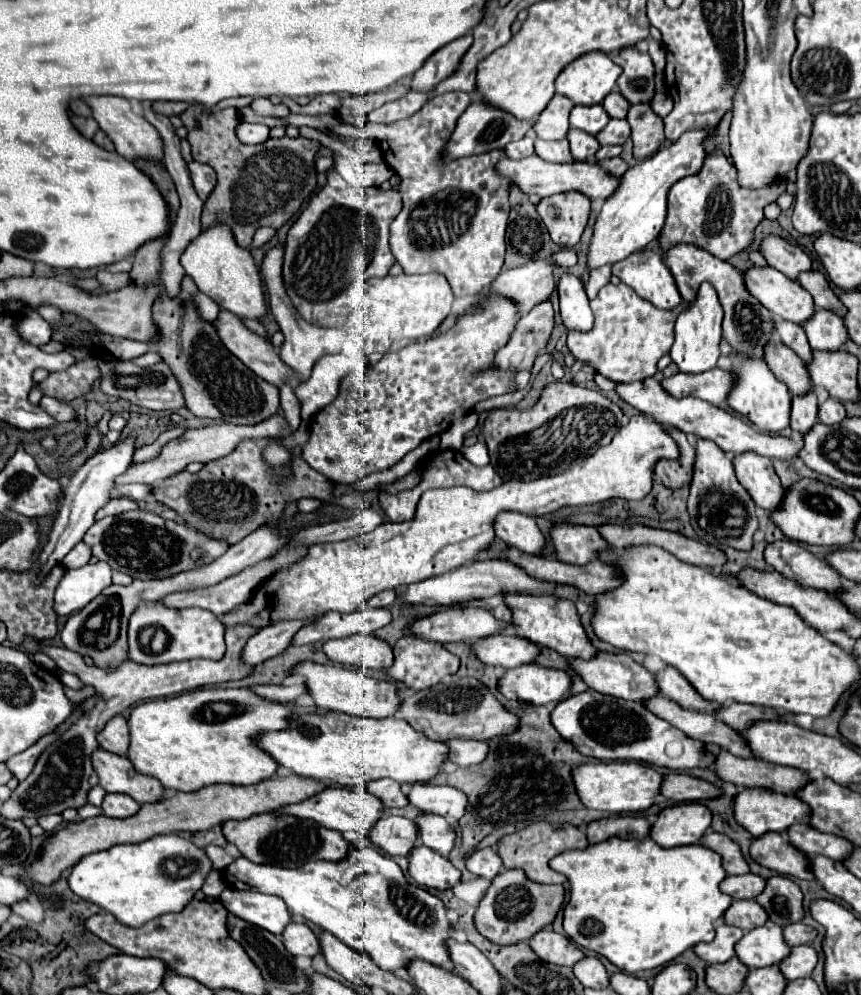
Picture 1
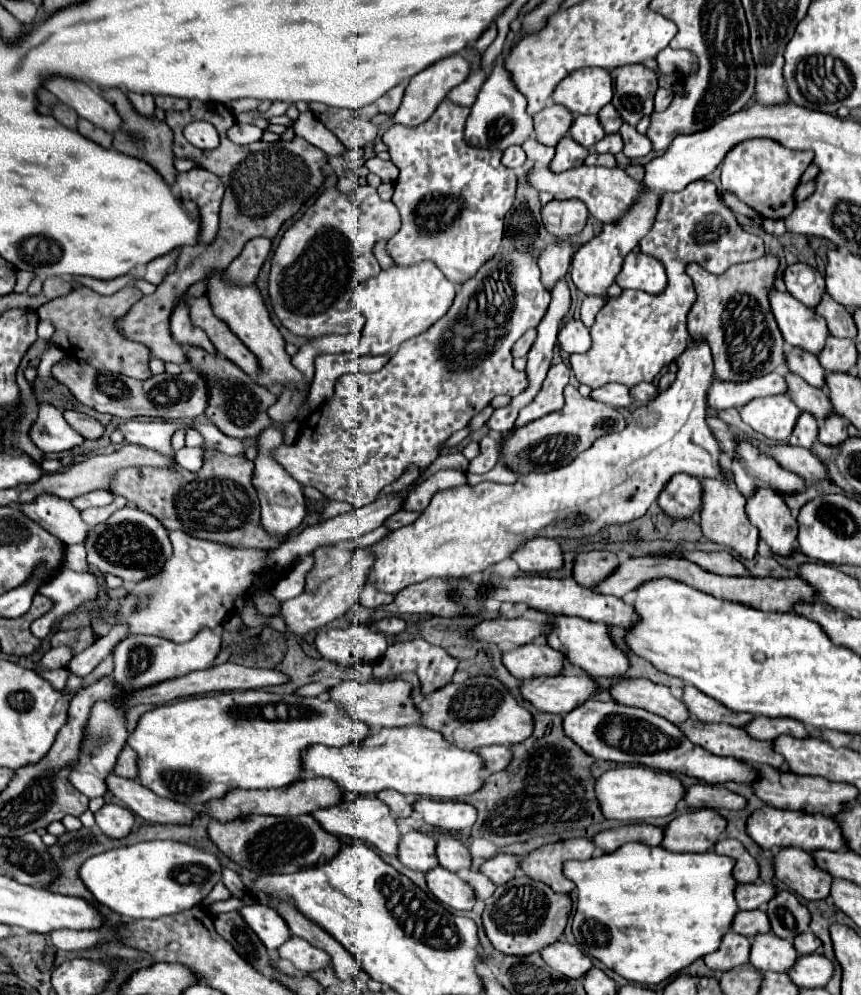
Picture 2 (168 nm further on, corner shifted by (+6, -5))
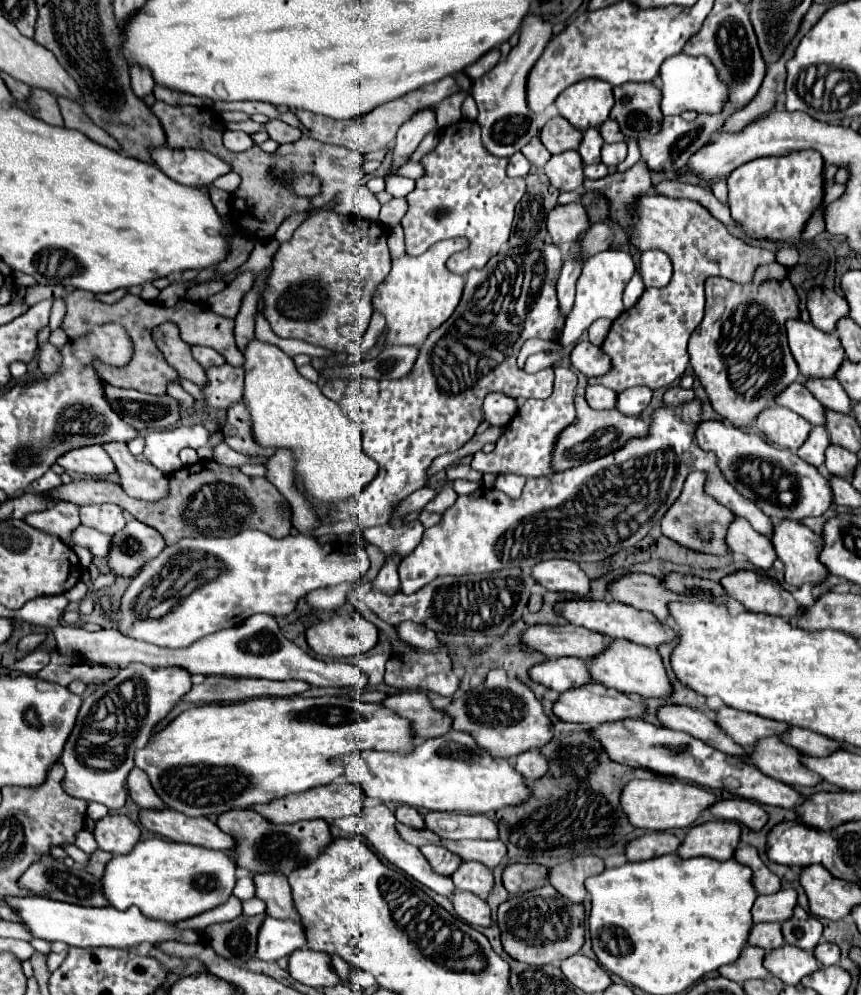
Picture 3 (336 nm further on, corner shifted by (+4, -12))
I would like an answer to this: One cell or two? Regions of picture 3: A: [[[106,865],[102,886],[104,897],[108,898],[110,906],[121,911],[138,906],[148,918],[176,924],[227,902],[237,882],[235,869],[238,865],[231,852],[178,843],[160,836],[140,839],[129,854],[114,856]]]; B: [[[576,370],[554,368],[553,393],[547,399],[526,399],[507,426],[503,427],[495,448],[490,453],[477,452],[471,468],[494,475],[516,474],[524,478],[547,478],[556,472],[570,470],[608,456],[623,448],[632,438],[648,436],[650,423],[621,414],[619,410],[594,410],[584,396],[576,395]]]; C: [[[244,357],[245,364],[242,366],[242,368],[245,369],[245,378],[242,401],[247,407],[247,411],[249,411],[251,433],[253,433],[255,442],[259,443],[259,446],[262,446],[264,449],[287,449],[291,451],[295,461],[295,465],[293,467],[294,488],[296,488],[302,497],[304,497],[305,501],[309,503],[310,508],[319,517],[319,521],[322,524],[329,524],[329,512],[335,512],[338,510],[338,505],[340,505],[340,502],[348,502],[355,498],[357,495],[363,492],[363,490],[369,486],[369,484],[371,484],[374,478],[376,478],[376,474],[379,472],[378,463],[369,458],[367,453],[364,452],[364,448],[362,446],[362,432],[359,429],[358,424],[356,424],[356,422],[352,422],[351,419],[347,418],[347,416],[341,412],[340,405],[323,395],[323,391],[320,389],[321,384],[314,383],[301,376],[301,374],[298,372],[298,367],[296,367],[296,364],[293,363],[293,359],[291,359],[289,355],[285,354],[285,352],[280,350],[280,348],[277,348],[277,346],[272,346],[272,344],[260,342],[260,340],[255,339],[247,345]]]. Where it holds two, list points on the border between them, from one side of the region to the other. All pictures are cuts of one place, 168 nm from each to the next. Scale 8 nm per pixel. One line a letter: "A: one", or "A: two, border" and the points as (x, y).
A: one
B: two, border (576, 395), (573, 398), (575, 418), (558, 435), (554, 445), (551, 466), (556, 471)
C: one

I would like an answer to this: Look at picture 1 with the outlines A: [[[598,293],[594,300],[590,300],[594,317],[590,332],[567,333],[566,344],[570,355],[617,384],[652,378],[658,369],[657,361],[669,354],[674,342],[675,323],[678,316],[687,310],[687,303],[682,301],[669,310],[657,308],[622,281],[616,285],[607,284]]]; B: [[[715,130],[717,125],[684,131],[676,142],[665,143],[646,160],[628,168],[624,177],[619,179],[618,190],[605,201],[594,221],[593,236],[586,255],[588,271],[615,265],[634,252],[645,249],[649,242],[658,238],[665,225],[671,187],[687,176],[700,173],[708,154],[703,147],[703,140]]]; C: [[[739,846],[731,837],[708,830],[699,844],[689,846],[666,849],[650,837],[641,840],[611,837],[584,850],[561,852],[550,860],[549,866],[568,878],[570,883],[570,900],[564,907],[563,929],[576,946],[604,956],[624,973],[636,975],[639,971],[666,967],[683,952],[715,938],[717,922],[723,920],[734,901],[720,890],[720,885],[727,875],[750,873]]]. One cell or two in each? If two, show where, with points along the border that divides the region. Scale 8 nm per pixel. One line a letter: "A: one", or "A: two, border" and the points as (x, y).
A: one
B: one
C: two, border (699, 843), (714, 849), (721, 856), (721, 865), (728, 874)

